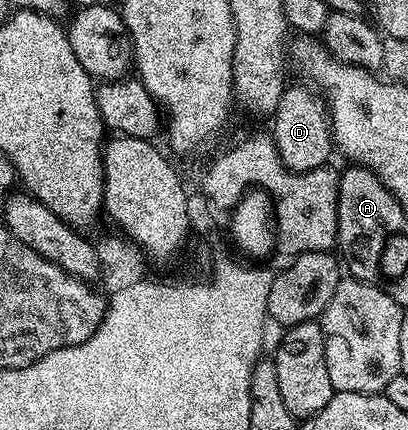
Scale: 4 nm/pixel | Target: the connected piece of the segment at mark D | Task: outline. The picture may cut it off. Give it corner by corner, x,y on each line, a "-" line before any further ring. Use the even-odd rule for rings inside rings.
289,85
286,86
283,97
279,97
279,105
272,113
273,144
288,170
298,172
324,167
330,162
329,154
334,154
335,144
333,128
329,126
329,112
326,104
318,99
305,87

